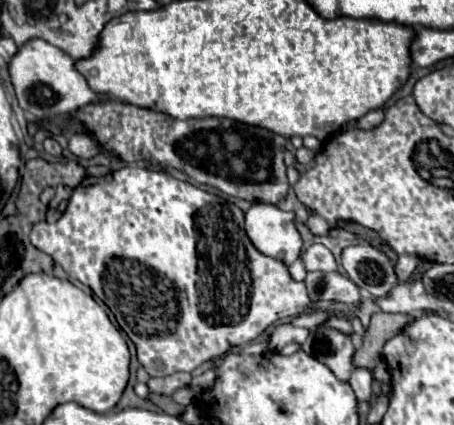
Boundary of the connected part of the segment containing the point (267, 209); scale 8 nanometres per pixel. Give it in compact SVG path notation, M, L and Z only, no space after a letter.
M258 201L246 211L246 233L254 247L274 259L292 263L302 249L302 237L294 225L294 213Z

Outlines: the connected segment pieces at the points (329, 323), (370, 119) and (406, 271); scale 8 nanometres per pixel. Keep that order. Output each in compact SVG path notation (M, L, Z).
M330 317L330 319L326 319L326 321L322 323L322 327L332 327L332 329L336 329L336 331L348 335L348 337L354 335L350 321L346 321L346 319L342 319L342 317Z
M376 109L376 111L366 113L362 119L358 119L358 125L360 125L362 129L372 129L372 127L376 127L382 119L384 119L384 111L382 111L382 109Z
M402 255L402 257L398 257L398 261L396 261L396 277L398 277L398 283L402 283L402 277L406 279L406 277L410 277L412 275L412 271L416 269L416 265L418 265L418 257L414 257L414 255Z

